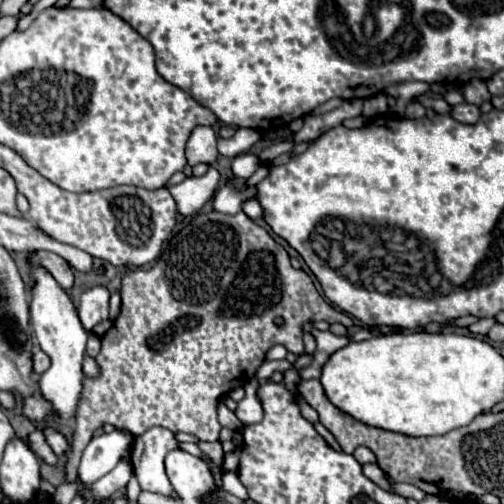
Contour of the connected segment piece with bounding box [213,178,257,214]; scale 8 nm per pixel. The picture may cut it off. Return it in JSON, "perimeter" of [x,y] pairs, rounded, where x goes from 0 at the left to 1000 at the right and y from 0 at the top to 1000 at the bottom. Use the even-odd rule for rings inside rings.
{"perimeter":[[[466,353],[458,369],[442,369],[431,377],[431,385],[423,393],[423,409],[431,421],[466,425],[466,421],[478,421],[478,405],[494,393],[506,393],[506,385],[510,381],[502,373],[486,369],[486,357]]]}

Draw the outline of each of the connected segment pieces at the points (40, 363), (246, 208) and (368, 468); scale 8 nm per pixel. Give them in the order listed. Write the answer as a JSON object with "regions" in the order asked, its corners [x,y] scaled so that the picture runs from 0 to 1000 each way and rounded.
{"regions":[[[[69,694],[65,702],[65,734],[69,742],[85,742],[97,730],[97,706],[85,694]]],[[[498,395],[482,405],[480,417],[498,435],[520,433],[522,415],[508,395]]],[[[720,921],[720,937],[732,952],[740,952],[748,964],[756,964],[760,972],[768,976],[784,976],[780,964],[776,964],[776,952],[760,940],[760,933],[748,925],[748,921]]]]}

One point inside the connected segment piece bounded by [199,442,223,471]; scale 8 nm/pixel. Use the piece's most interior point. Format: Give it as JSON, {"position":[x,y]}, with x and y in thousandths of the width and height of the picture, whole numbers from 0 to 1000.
{"position":[423,891]}

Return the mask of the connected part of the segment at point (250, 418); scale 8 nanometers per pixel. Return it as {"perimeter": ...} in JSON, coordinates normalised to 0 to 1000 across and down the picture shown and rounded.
{"perimeter":[[[502,750],[498,754],[498,766],[494,766],[494,778],[486,782],[486,790],[470,802],[470,813],[466,813],[466,825],[490,845],[490,841],[506,841],[522,829],[522,810],[518,810],[518,798],[510,794],[510,770],[514,770],[514,758]]]}

